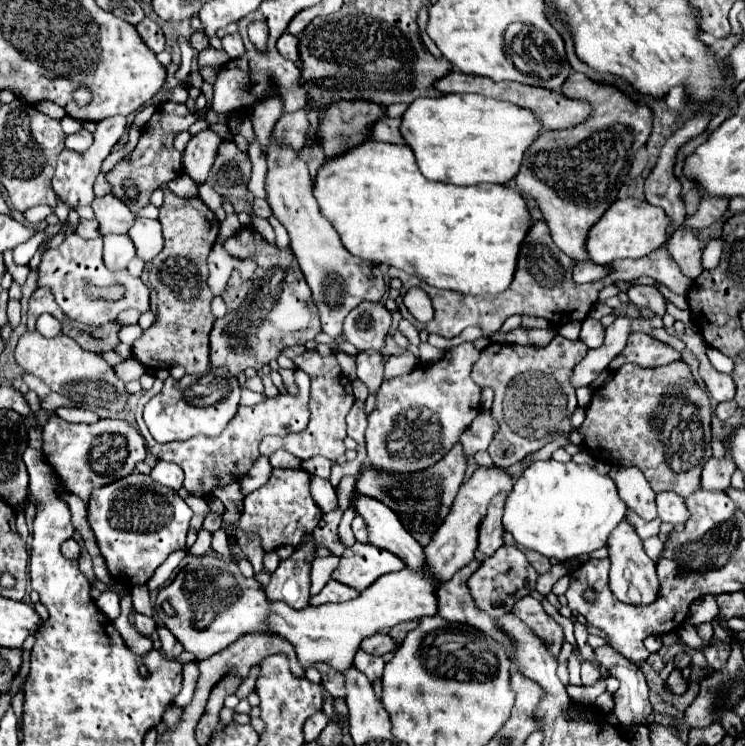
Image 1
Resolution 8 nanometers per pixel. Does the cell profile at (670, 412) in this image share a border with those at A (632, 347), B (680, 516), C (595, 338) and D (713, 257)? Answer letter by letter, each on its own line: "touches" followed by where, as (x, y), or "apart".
A: touches (649, 367)
B: touches (673, 492)
C: apart
D: apart

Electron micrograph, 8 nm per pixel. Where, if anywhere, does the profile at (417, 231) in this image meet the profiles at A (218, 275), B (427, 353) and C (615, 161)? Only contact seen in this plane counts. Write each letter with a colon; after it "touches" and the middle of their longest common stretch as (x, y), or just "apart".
A: apart
B: apart
C: touches (521, 193)

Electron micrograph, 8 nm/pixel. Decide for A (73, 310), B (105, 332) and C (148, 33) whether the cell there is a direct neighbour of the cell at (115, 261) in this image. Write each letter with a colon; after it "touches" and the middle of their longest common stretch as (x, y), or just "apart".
A: touches (105, 263)
B: apart
C: apart

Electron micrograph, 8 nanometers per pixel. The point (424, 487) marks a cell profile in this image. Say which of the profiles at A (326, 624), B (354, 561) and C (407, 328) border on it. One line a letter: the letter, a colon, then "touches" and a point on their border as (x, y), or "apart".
A: touches (444, 518)
B: apart
C: apart

